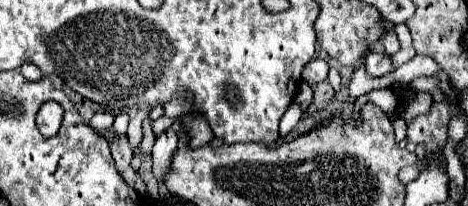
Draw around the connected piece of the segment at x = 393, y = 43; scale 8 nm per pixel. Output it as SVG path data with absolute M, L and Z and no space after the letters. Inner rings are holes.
M389 31L387 35L383 35L381 41L383 41L383 45L385 45L385 53L387 53L387 55L393 55L393 53L399 51L399 39L397 39L395 31Z

